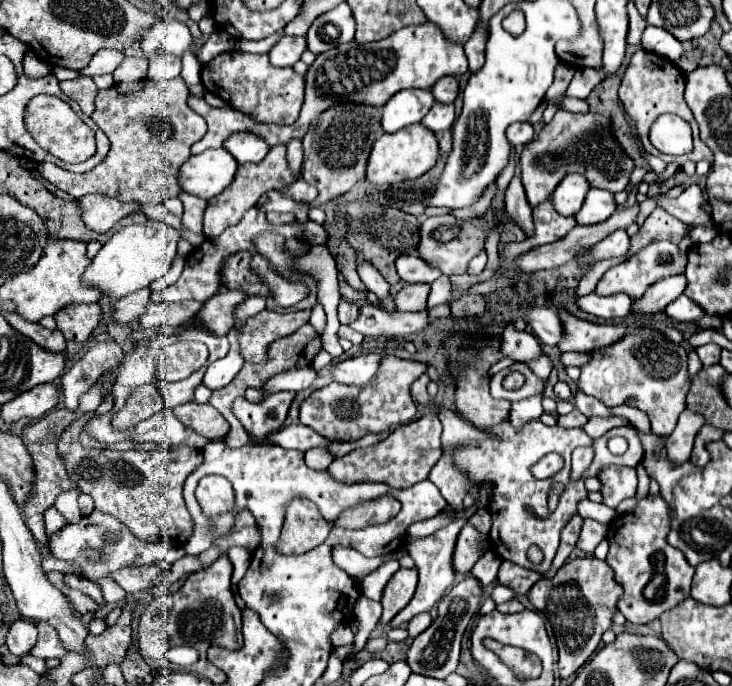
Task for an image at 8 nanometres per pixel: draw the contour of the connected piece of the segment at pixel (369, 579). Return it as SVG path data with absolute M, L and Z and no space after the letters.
M388 560L382 566L378 566L374 572L370 572L362 582L360 582L360 592L372 600L380 600L382 598L382 590L388 584L388 580L392 578L392 574L400 568L398 560Z

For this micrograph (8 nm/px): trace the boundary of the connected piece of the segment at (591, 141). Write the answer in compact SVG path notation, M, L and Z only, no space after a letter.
M556 112L554 120L544 124L542 132L530 146L524 146L520 154L522 184L526 198L532 208L548 200L558 182L572 172L582 174L594 188L604 188L610 192L622 192L630 184L630 174L634 170L634 160L622 150L612 132L612 118L606 114L572 114Z

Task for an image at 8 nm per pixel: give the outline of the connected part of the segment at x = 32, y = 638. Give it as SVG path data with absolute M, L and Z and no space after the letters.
M20 618L20 620L14 620L14 624L10 626L6 634L6 646L14 656L24 656L36 644L36 636L38 636L36 622Z

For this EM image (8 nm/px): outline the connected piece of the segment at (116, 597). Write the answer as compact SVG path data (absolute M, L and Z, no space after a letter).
M110 578L96 580L96 584L100 586L102 596L104 596L106 602L120 602L120 600L124 600L124 596L126 596L126 592L124 592L114 580L110 580Z

